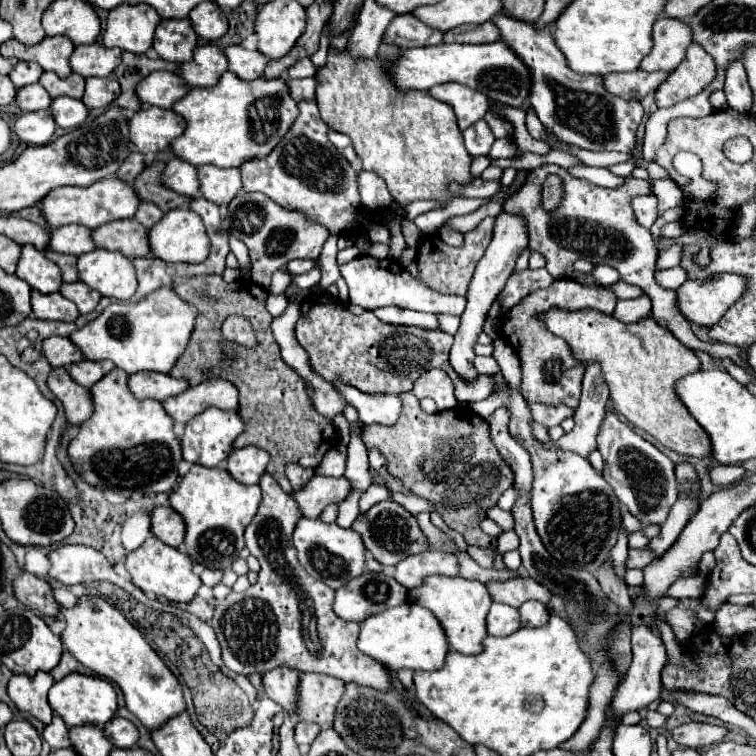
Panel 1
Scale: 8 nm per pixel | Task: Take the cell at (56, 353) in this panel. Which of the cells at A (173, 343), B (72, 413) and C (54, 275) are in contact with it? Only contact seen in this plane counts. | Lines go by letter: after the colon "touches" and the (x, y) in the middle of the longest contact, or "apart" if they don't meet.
A: touches (76, 347)
B: touches (60, 366)
C: apart

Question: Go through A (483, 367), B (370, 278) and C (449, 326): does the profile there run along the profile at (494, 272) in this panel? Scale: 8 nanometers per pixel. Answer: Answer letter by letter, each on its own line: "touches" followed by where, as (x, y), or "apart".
A: touches (475, 366)
B: touches (465, 306)
C: touches (458, 327)

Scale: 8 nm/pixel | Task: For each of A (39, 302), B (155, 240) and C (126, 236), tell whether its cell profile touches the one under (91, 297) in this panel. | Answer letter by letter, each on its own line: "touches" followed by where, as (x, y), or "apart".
A: touches (71, 301)
B: apart
C: apart

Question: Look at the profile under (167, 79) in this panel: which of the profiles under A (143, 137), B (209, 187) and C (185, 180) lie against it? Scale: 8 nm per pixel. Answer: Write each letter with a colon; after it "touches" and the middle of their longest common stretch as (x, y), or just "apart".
A: touches (156, 107)
B: apart
C: apart

